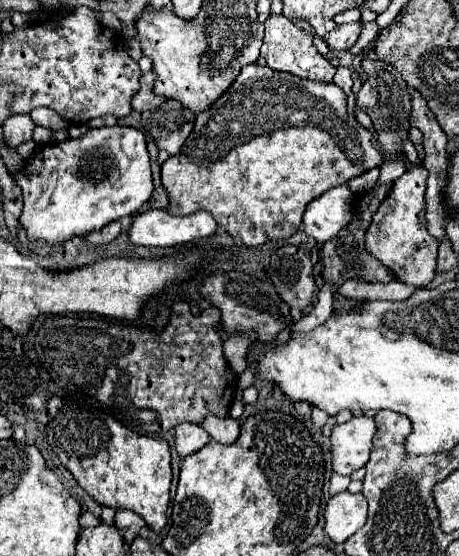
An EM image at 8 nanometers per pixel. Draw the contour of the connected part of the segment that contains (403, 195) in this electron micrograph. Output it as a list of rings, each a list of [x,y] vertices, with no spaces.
[[[423,162],[413,164],[405,170],[405,174],[401,178],[397,178],[393,182],[393,188],[389,192],[389,196],[381,202],[379,210],[373,214],[373,220],[367,228],[367,250],[381,262],[385,264],[389,270],[393,270],[397,274],[397,278],[405,284],[411,286],[427,286],[433,278],[435,278],[435,264],[437,264],[437,250],[439,250],[439,242],[437,238],[433,238],[427,230],[427,220],[425,220],[425,180],[427,180],[427,172]]]

